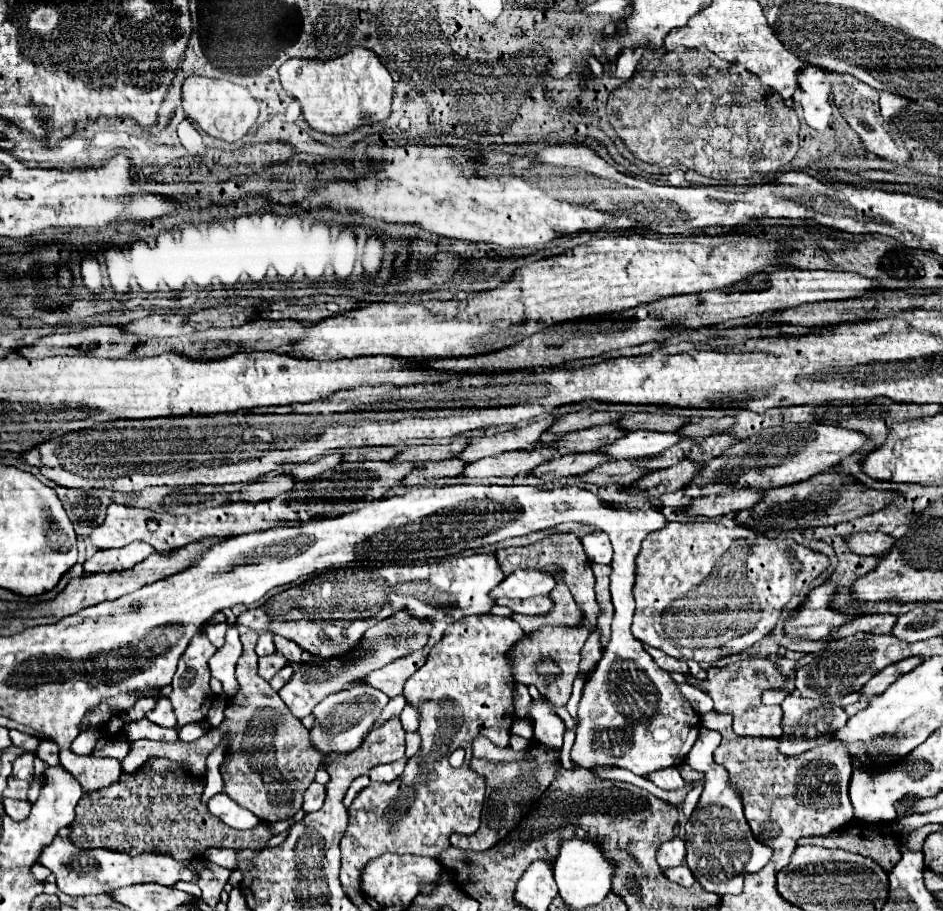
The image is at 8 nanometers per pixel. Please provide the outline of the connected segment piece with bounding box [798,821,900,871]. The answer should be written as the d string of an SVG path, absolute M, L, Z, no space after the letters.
M852 821L852 825L842 831L822 835L822 837L802 837L798 845L820 845L838 847L850 853L858 853L876 861L884 871L890 871L900 861L898 843L892 843L894 835L888 825L874 825L864 821Z

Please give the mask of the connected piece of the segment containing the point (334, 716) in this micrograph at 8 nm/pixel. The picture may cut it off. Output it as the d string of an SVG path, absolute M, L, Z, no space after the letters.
M352 683L350 689L328 695L312 711L312 715L314 715L314 725L310 729L312 747L316 751L320 751L322 755L350 753L350 751L358 749L364 733L374 727L374 721L386 703L388 703L388 697L380 689L374 689L364 683Z

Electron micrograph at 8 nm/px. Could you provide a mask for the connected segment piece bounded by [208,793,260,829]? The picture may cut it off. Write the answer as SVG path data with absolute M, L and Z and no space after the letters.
M218 793L208 801L208 809L212 815L216 815L222 823L226 823L228 827L236 827L236 829L252 829L256 827L260 821L248 811L242 809L238 803L234 803L226 793Z

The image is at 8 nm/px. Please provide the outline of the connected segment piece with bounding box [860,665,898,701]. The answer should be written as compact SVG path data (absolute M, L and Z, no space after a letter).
M888 665L888 667L884 667L882 671L878 671L878 673L876 673L876 675L874 675L874 677L872 677L872 679L870 679L862 689L860 689L860 695L862 695L860 701L884 693L886 687L894 683L894 679L898 679L896 665Z

